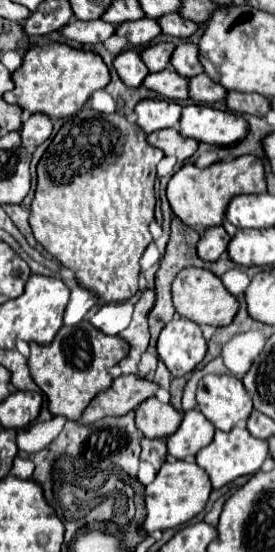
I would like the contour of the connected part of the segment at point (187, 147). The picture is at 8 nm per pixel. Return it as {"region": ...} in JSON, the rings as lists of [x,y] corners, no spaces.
{"region":[[[165,128],[165,130],[151,132],[147,136],[147,142],[155,148],[161,148],[165,152],[165,156],[175,156],[177,162],[189,160],[199,146],[197,140],[189,140],[189,138],[181,136],[175,128]]]}

